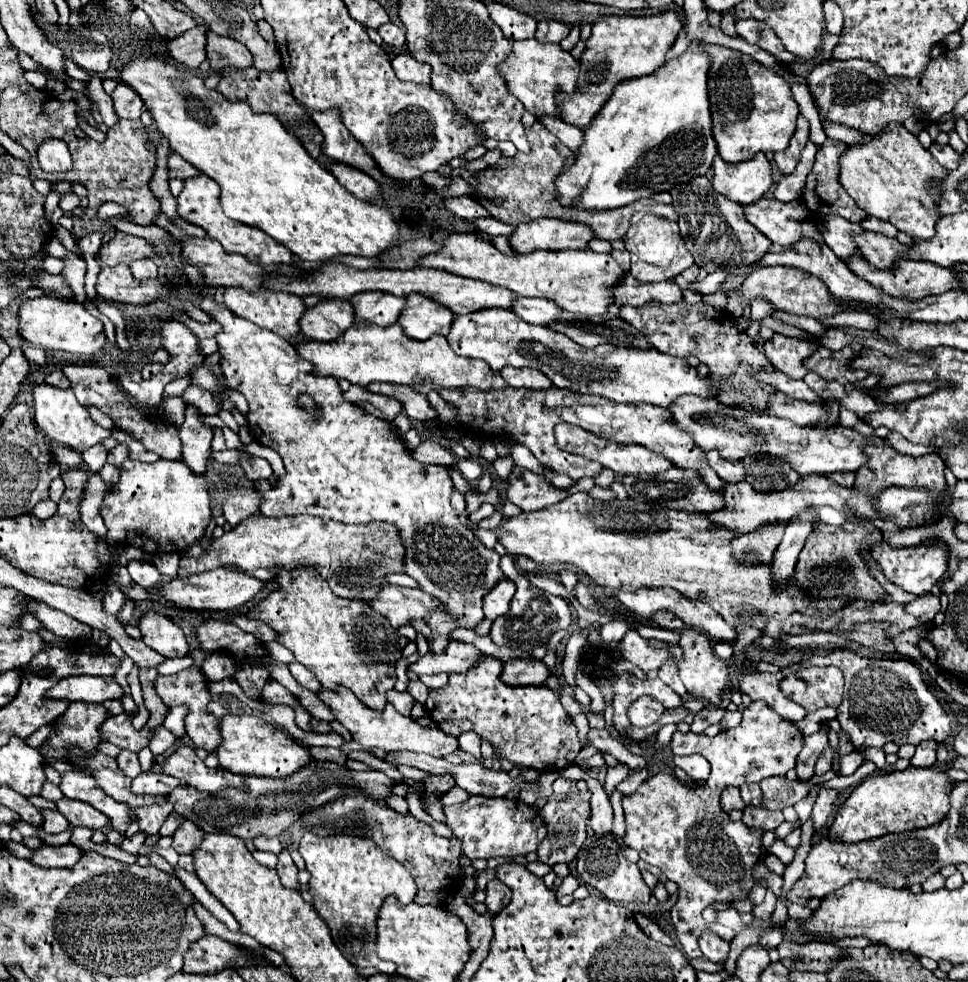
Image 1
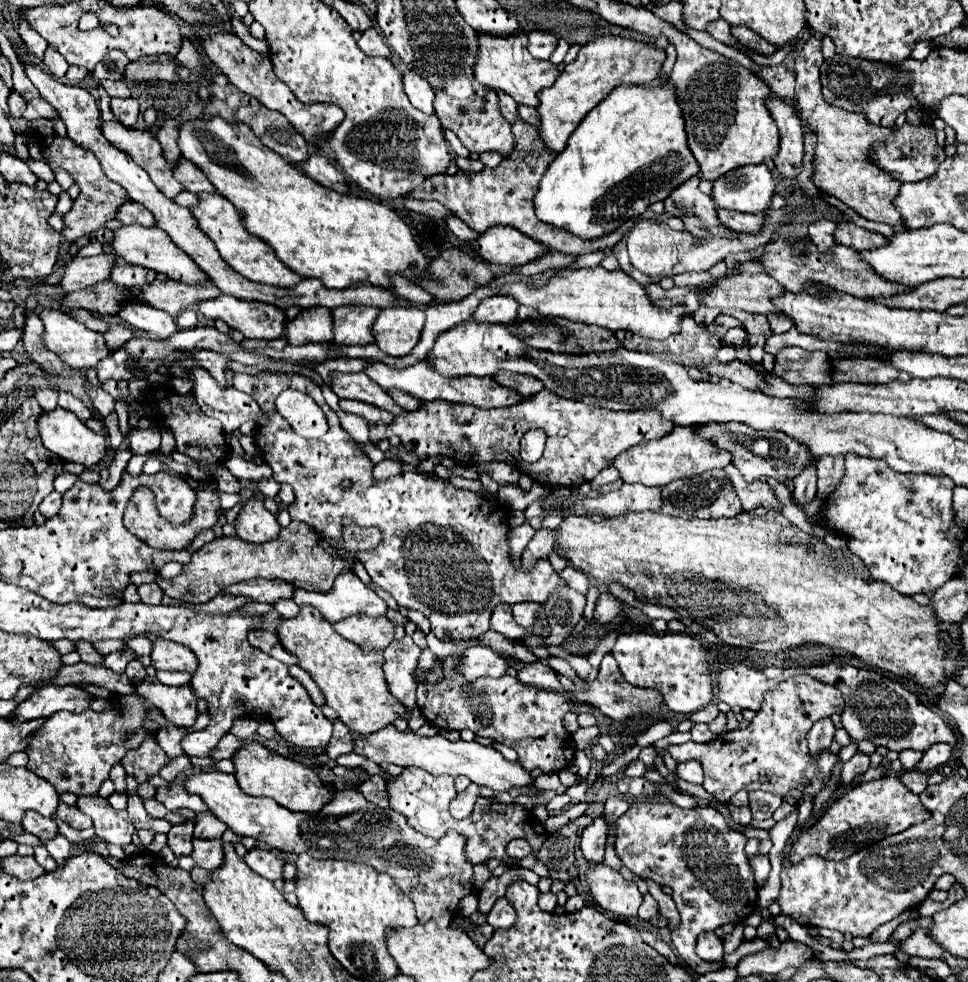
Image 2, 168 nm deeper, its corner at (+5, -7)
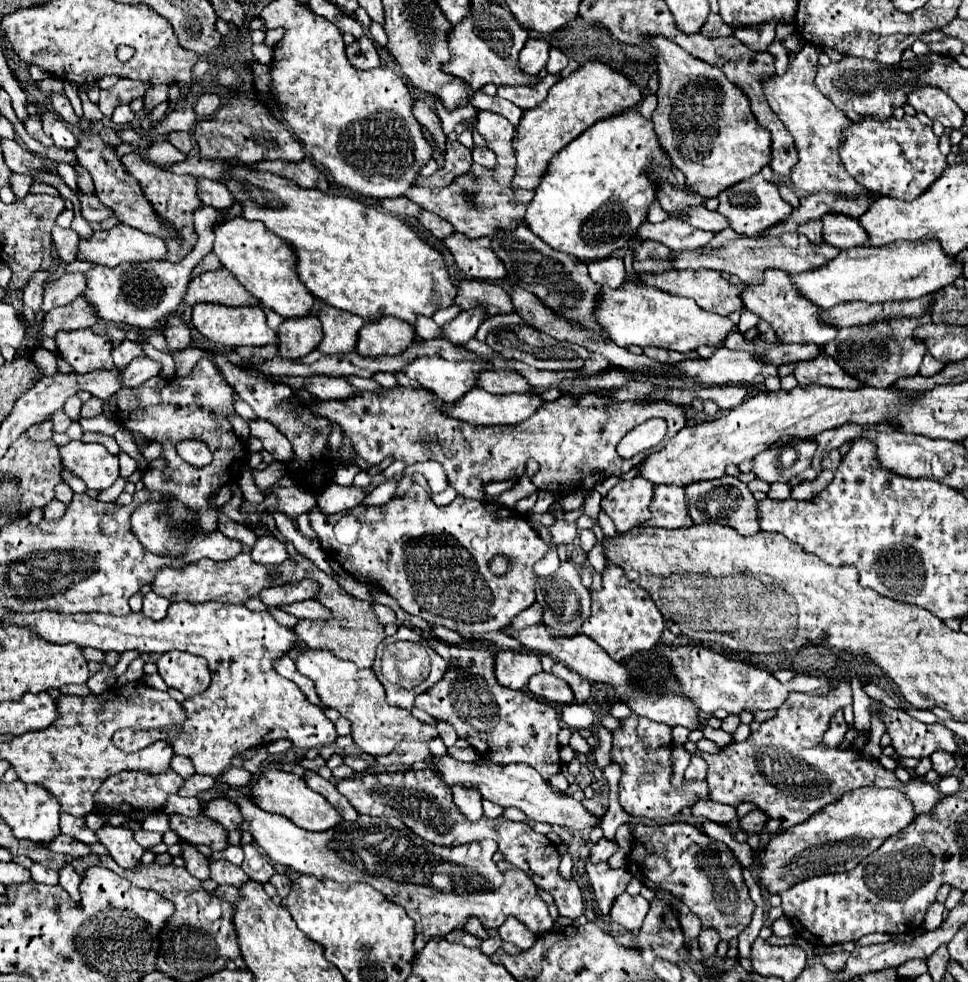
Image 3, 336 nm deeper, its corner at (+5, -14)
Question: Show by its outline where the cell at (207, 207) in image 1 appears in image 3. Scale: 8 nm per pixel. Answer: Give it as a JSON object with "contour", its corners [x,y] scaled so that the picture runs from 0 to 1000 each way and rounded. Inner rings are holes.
{"contour":[[[251,221],[224,225],[220,237],[220,256],[224,258],[228,270],[237,274],[261,302],[265,302],[274,313],[280,313],[292,323],[313,323],[319,319],[325,302],[309,286],[305,278],[303,254],[294,245],[278,237],[268,225],[255,225]]]}

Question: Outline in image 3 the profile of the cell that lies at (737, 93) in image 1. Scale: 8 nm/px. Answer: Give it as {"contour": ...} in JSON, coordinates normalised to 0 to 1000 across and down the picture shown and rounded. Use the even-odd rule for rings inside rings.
{"contour":[[[673,36],[670,44],[675,50],[675,58],[679,60],[679,76],[681,76],[681,105],[675,113],[675,125],[677,133],[683,142],[683,148],[687,150],[689,158],[695,162],[695,168],[710,180],[710,190],[722,199],[739,201],[749,190],[774,182],[780,176],[784,176],[790,168],[796,164],[796,137],[790,129],[786,129],[774,109],[774,101],[765,89],[755,85],[749,74],[732,66],[716,56],[712,56],[708,50],[697,46],[695,42]]]}

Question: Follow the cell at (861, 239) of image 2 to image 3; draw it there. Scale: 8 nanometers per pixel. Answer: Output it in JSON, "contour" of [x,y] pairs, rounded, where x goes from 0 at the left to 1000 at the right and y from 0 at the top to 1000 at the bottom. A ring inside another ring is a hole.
{"contour":[[[852,219],[850,225],[850,243],[852,247],[865,252],[865,254],[881,254],[894,249],[898,245],[898,239],[887,229],[883,221],[877,219]]]}

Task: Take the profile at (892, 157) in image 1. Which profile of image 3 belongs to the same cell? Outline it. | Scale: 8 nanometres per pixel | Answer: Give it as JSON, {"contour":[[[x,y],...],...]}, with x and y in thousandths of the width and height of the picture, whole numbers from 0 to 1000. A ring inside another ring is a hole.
{"contour":[[[832,44],[830,50],[817,60],[817,66],[811,76],[801,76],[792,80],[792,103],[796,111],[803,115],[803,119],[809,123],[813,133],[821,142],[821,150],[825,156],[825,166],[817,174],[817,184],[825,197],[846,197],[856,195],[865,199],[896,199],[900,205],[908,203],[889,186],[885,186],[873,172],[873,168],[867,162],[867,152],[871,148],[871,140],[875,129],[881,125],[877,119],[873,119],[842,87],[844,76],[844,60],[848,56],[848,50],[840,44]]]}

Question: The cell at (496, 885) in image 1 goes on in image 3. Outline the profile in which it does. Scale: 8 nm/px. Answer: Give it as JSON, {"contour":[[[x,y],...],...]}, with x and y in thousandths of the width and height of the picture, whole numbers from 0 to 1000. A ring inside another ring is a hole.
{"contour":[[[526,934],[513,948],[515,948],[515,954],[518,954],[520,958],[532,960],[532,962],[538,964],[540,968],[546,966],[546,964],[551,964],[553,952],[551,952],[534,934]]]}

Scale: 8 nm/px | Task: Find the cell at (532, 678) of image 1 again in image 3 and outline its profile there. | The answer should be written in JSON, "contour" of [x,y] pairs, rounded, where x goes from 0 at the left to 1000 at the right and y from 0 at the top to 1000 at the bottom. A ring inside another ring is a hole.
{"contour":[[[555,685],[546,691],[544,702],[551,708],[557,708],[569,716],[592,716],[592,706],[582,691],[575,691],[571,685]]]}

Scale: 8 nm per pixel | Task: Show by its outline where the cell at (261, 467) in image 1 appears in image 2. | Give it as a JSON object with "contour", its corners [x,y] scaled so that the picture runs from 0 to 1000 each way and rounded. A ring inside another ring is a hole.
{"contour":[[[278,487],[278,489],[265,489],[265,497],[268,497],[268,501],[272,503],[272,505],[278,505],[278,507],[284,507],[286,503],[288,503],[288,499],[290,499],[290,493],[288,491],[284,491],[282,487]]]}

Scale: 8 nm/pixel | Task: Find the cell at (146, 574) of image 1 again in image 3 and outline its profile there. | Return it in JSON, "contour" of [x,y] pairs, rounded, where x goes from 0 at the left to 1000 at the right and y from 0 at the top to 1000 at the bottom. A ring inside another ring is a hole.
{"contour":[[[154,602],[152,606],[150,606],[150,610],[148,610],[148,624],[152,626],[152,628],[156,628],[156,630],[168,630],[170,628],[170,622],[175,620],[175,616],[177,616],[177,612],[175,610],[170,610],[170,608],[164,608],[164,606],[160,606],[158,602]]]}

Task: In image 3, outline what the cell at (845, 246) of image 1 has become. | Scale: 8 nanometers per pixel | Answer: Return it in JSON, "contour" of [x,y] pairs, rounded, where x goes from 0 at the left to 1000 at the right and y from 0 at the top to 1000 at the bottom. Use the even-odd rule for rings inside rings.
{"contour":[[[840,225],[840,227],[834,227],[832,231],[827,231],[827,237],[830,237],[832,241],[836,241],[840,247],[850,247],[848,225]]]}

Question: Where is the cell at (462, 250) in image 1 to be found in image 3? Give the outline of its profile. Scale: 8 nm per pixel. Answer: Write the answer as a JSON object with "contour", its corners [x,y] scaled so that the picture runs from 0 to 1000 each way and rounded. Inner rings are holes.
{"contour":[[[644,288],[639,294],[621,292],[613,323],[615,323],[615,329],[639,353],[675,351],[675,353],[695,355],[704,359],[718,357],[722,351],[728,351],[728,349],[739,351],[747,347],[751,339],[761,335],[751,323],[728,319],[724,313],[720,313],[720,309],[716,309],[716,304],[697,302],[679,292],[656,290],[656,288]]]}

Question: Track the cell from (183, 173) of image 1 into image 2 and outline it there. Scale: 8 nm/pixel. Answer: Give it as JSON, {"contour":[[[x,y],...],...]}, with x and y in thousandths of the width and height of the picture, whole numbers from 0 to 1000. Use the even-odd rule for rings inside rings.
{"contour":[[[187,161],[183,171],[181,171],[181,183],[185,183],[199,198],[222,196],[222,191],[216,185],[216,181],[197,163],[191,163],[191,161]]]}

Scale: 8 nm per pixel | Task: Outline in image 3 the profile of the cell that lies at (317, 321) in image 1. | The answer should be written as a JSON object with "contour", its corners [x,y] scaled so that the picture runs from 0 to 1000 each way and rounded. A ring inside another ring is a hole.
{"contour":[[[325,321],[294,325],[286,337],[288,341],[288,359],[294,366],[309,366],[319,357],[327,355],[334,345],[332,327]]]}

